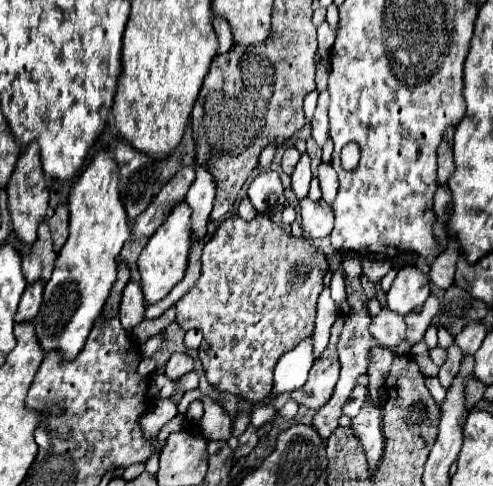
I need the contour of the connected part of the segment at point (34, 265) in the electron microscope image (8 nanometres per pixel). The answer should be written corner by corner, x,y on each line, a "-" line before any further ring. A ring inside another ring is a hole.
43,218
43,222
39,224
37,234
39,234
37,242
33,244
31,252
23,258
23,276
27,282
35,282
37,278
43,278
47,282
51,278
51,272
57,260
47,218

